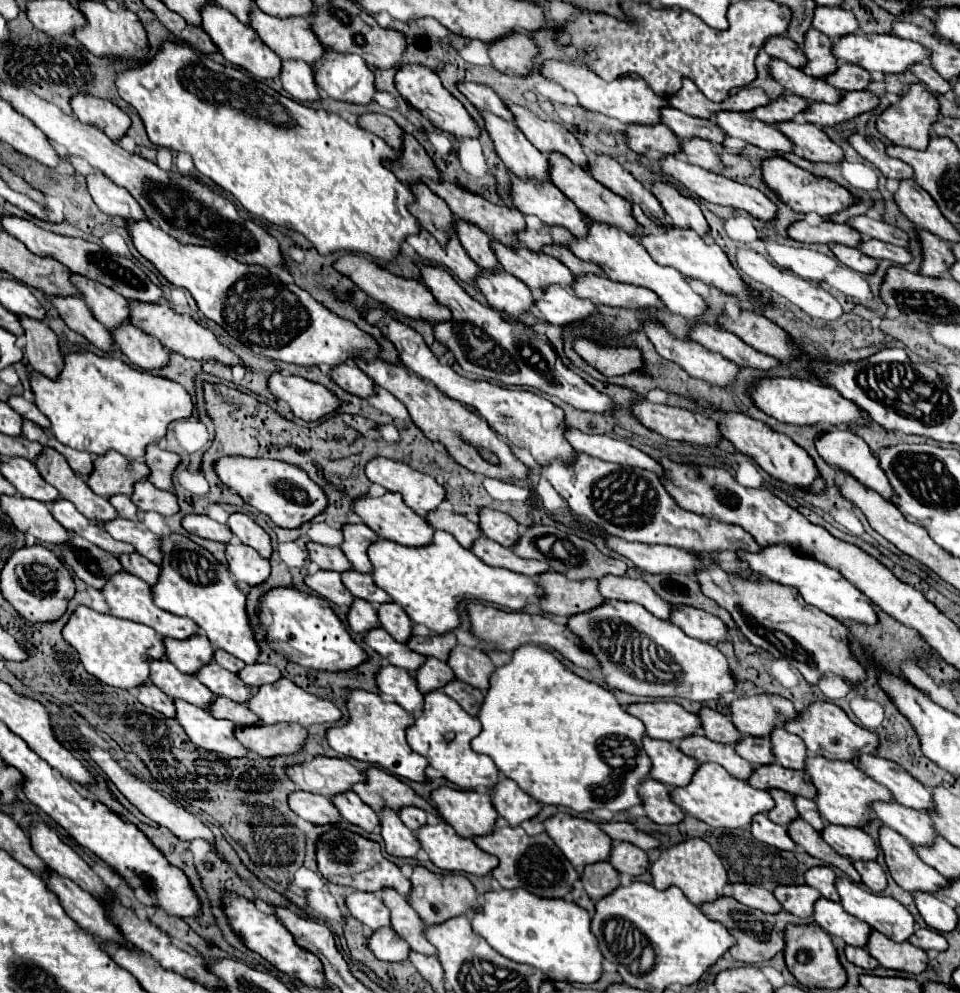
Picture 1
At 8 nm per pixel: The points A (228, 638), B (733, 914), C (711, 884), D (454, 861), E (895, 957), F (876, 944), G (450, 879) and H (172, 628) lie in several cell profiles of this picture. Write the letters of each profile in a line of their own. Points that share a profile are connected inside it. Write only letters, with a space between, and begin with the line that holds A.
A
B
C
D
E F
G
H

